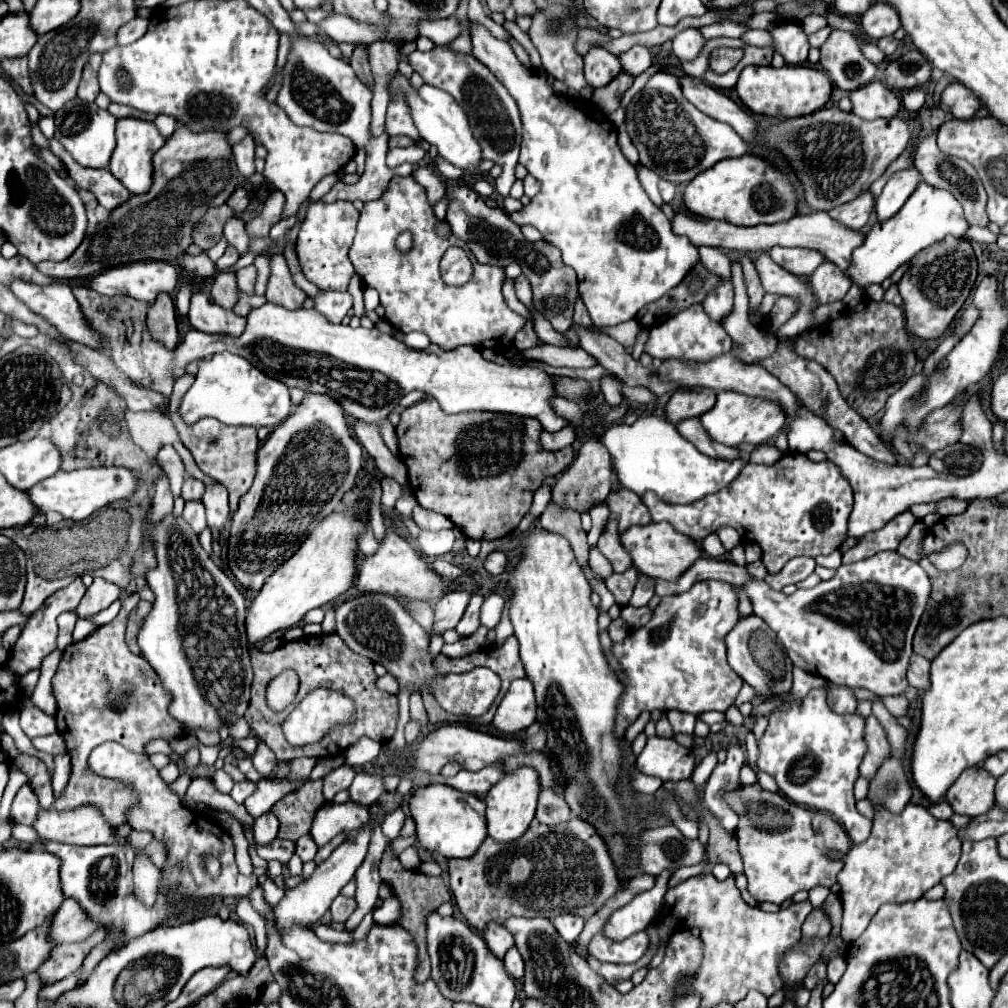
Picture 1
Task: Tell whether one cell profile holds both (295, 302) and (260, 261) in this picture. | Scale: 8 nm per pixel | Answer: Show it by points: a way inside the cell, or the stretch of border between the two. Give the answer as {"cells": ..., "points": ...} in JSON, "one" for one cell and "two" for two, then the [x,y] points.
{"cells":"two","points":[[265,295],[268,286],[268,275],[270,275],[270,259],[272,258],[272,256]]}

